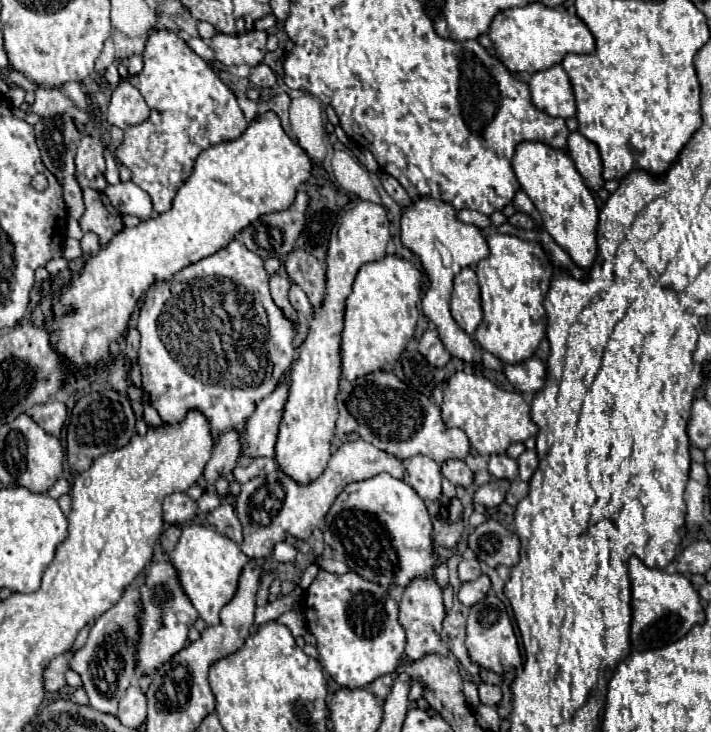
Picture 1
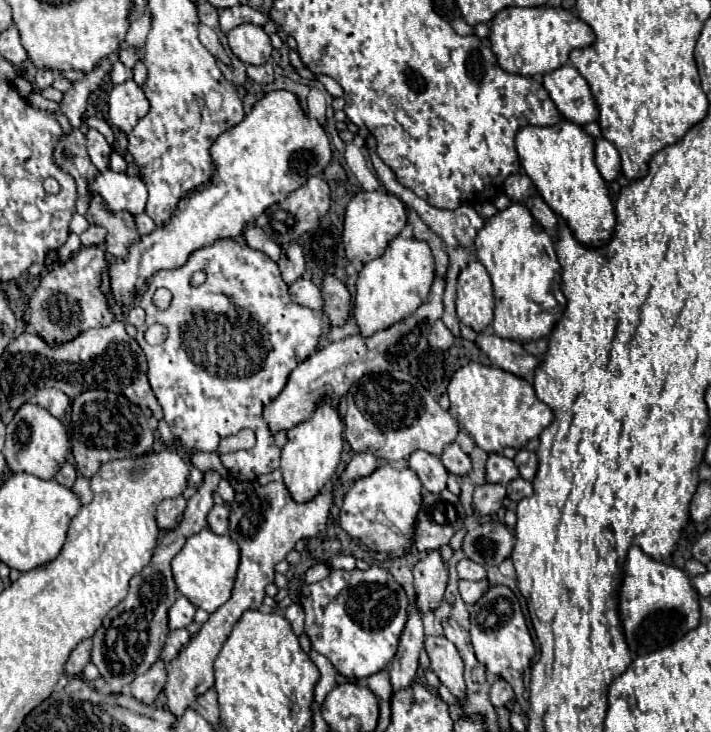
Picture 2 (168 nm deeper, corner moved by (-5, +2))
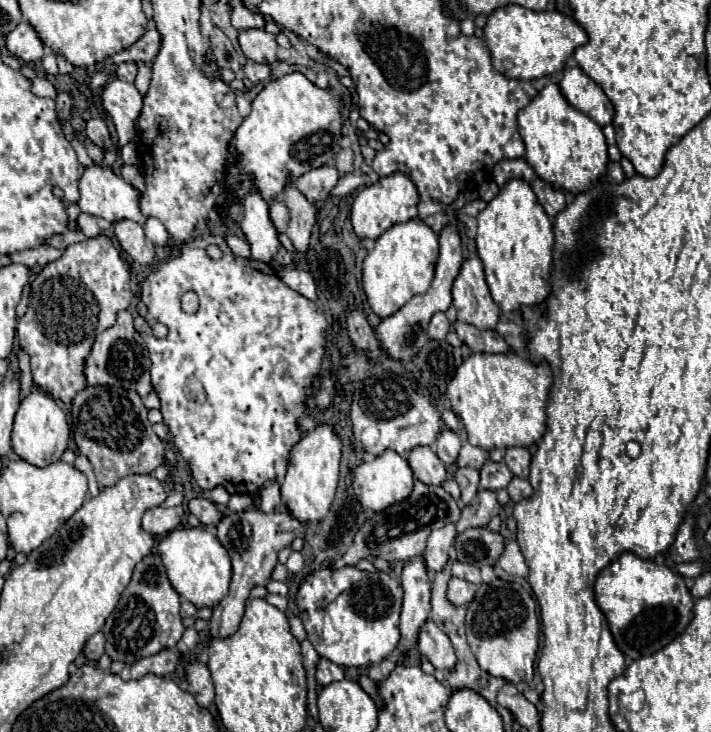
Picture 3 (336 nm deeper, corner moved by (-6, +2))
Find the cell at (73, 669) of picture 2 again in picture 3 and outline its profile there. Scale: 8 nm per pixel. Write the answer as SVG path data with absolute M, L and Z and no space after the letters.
M96 632L88 642L86 642L86 648L84 648L84 656L90 660L90 662L96 662L102 654L104 654L104 634L102 632Z

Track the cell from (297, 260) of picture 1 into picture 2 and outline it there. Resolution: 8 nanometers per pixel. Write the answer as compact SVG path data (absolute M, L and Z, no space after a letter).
M323 274L321 278L321 294L323 294L323 312L329 316L333 326L345 324L349 316L349 292L341 280L337 280L333 274Z

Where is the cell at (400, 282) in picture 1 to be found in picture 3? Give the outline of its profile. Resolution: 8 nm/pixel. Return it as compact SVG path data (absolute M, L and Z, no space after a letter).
M408 220L388 228L368 252L362 264L362 284L372 310L380 316L392 316L416 294L424 294L434 278L438 260L438 234L422 220Z

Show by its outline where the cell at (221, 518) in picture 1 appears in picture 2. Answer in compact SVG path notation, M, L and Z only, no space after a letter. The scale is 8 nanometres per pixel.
M225 504L213 506L207 516L207 522L215 534L227 534L229 532L229 508Z

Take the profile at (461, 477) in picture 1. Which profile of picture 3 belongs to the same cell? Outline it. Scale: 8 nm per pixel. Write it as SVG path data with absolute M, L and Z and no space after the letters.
M442 428L436 440L436 454L444 464L454 464L460 452L460 438L448 428Z

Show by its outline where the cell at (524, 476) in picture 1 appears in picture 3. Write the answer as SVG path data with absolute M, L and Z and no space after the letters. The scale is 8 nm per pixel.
M506 448L506 452L504 452L504 464L518 478L528 478L530 458L532 456L530 456L530 452L526 448Z

